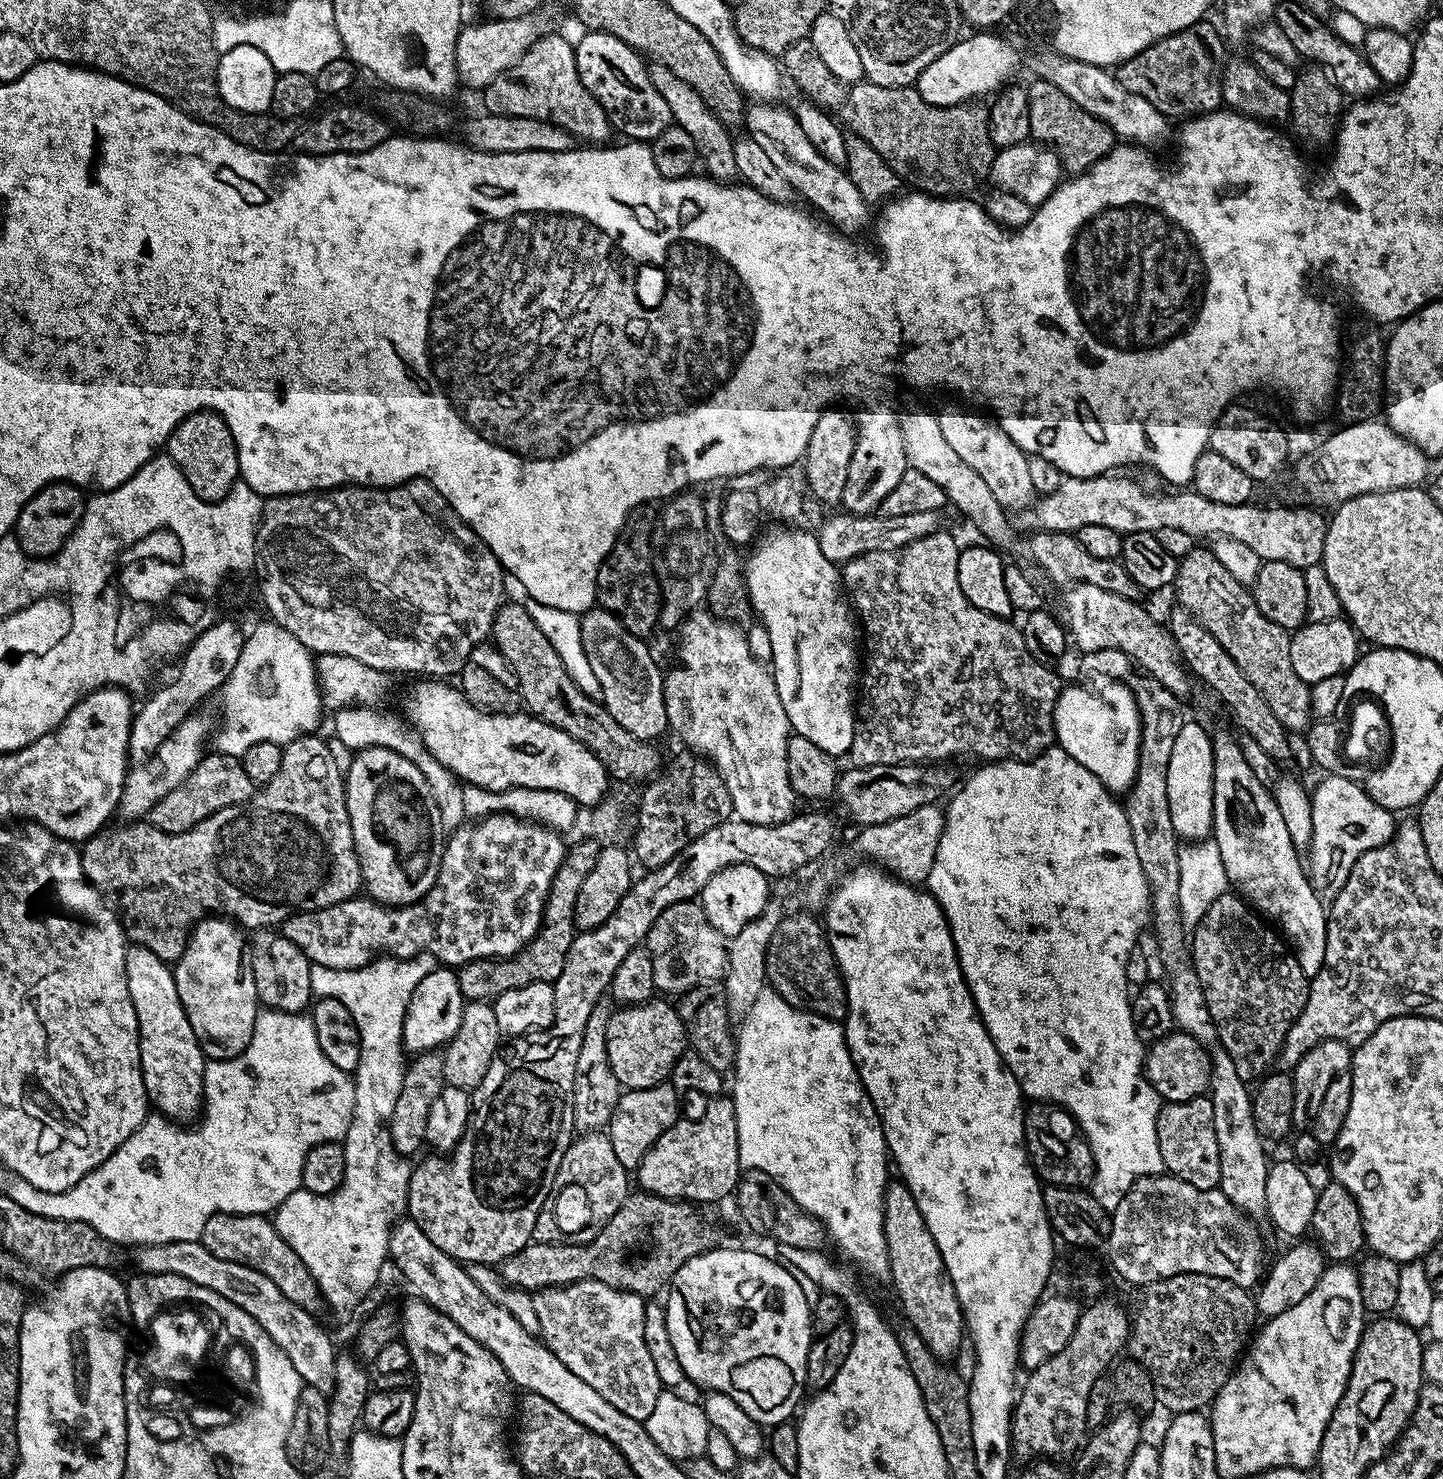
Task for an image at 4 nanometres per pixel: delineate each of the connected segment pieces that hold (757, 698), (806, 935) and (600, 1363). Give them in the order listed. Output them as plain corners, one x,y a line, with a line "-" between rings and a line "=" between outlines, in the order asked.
693,610
681,622
678,635
680,635
680,649
676,652
677,664
672,669
664,672
664,701
666,702
666,718
668,727
685,744
685,749
691,750
701,758
707,758
715,764
720,776
726,782
726,790
730,794
733,813
739,819
755,824
781,824
783,820
791,820
797,811
798,797
795,790
790,786
790,774
788,773
788,737
790,729
786,710
782,710
782,698
778,698
776,682
772,678
771,671
754,654
750,654
748,637
745,629
739,623
731,620
720,620
713,612
707,610
=
796,912
793,916
785,915
770,938
766,950
765,974
770,987
796,1008
806,1008
837,1022
843,1022
848,1017
848,991
844,988
844,977
840,975
840,968
836,965
825,925
821,921
819,924
814,917
807,916
804,912
=
579,1280
559,1288
542,1288
534,1295
539,1335
562,1362
562,1366
578,1374
586,1386
594,1386
594,1390
598,1390
598,1394
602,1394
610,1406
622,1410
622,1414
630,1414
630,1418
647,1422
650,1410
654,1410
654,1402
658,1402
662,1385
658,1373
654,1371
654,1362
650,1358
650,1350
646,1350
646,1338
642,1334
645,1303
645,1297
606,1286
606,1282
597,1280

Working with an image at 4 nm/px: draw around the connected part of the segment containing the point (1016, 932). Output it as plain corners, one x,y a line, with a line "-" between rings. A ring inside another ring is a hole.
1059,746
1046,749
1033,760
997,760
985,763
963,784
964,781
955,795
947,801
944,829
938,842
934,866
930,866
927,891
942,906
950,934
954,938
962,974
998,1054
1014,1074
1020,1084
1020,1091
1029,1101
1058,1104
1076,1119
1081,1132
1088,1139
1096,1163
1096,1175
1092,1177
1090,1185
1092,1197
1111,1214
1138,1178
1158,1176
1165,1171
1162,1154
1158,1150
1156,1129
1162,1101
1143,1073
1146,1045
1134,1030
1130,985
1126,976
1126,962
1131,948
1141,939
1140,931
1144,924
1146,928
1149,923
1152,907
1146,874
1142,874
1142,866
1138,866
1138,853
1134,851
1130,822
1124,813
1123,803
1108,792
1106,786
1098,782
1098,778
1094,778
1094,774
1090,774
1086,766
1082,766
1082,762
1074,762
1074,758
1070,758
1070,754
1066,754
1066,750

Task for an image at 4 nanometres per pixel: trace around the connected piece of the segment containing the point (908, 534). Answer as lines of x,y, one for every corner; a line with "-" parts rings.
936,511
898,515
897,517
869,514
858,516
849,512
841,512
830,517
818,528
817,536
822,554
835,564
845,564
864,553
874,553
878,550
900,549
918,538
928,537
930,533
939,531
941,515

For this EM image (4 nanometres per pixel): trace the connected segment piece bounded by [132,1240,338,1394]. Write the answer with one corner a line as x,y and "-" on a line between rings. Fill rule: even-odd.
199,1240
182,1242
166,1242
165,1244
142,1244
135,1249
132,1260
136,1263
135,1271
146,1274
178,1274
178,1278
186,1278
198,1286
206,1286
206,1290
214,1290
222,1298
234,1302
234,1306
242,1306
258,1326
277,1346
290,1358
290,1366
298,1370
301,1381
307,1387
330,1394
334,1391
334,1362
338,1351
332,1345
328,1332
312,1317
307,1308
298,1306
266,1278
266,1274
258,1274
250,1266
238,1260
218,1258
218,1254
210,1254
206,1246

